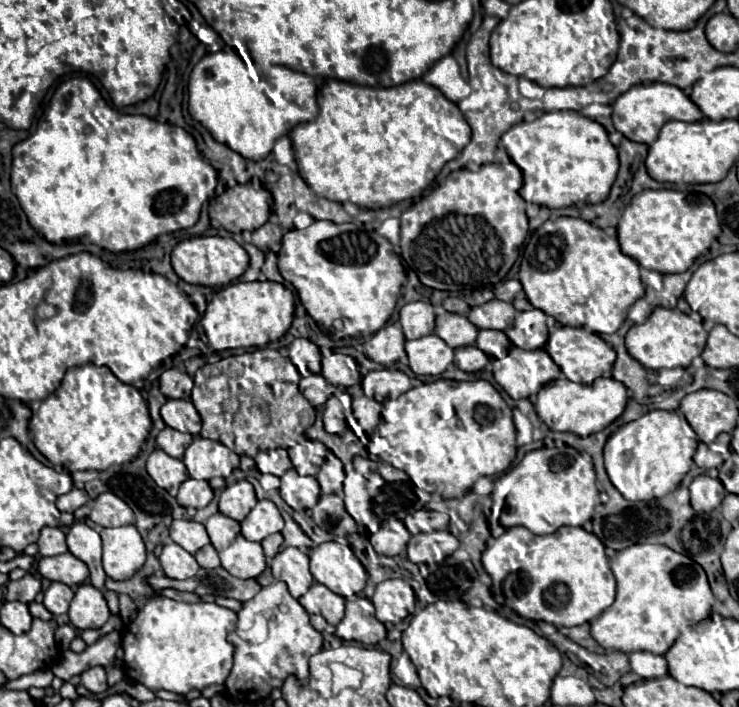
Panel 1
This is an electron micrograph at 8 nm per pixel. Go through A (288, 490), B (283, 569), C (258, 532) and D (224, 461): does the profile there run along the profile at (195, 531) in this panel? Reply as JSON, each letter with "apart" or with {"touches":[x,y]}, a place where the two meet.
{"A":"apart","B":"apart","C":"apart","D":"apart"}

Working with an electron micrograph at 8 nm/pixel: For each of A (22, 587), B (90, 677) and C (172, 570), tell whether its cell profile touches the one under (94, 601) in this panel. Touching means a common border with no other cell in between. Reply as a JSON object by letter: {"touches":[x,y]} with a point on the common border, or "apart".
{"A":"apart","B":"apart","C":"apart"}

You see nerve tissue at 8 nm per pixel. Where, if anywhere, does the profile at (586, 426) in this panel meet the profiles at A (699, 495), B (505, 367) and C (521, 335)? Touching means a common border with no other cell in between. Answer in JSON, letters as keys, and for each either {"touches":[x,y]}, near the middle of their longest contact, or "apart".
{"A":"apart","B":{"touches":[546,384]},"C":"apart"}

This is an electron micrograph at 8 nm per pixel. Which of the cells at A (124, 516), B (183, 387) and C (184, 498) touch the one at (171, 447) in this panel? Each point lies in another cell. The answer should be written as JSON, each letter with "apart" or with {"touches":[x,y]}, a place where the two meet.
{"A":"apart","B":"apart","C":"apart"}

